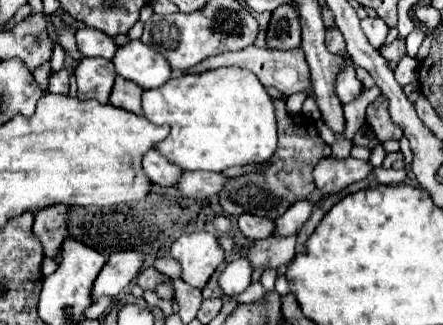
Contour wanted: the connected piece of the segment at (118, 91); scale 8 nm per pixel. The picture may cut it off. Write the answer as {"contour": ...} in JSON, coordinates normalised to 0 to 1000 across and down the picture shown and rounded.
{"contour":[[[262,234],[262,258],[253,271],[248,320],[293,338],[302,351],[321,351],[321,271],[275,234]]]}

